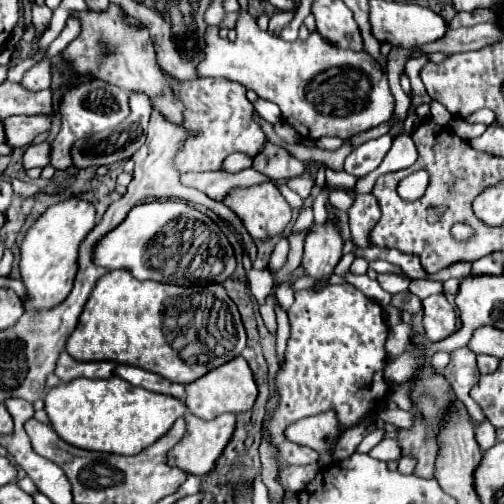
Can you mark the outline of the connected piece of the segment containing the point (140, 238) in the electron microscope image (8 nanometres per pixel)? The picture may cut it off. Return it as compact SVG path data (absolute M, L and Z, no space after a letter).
M154 200L134 206L134 210L128 212L126 220L98 242L94 250L94 262L110 270L124 268L138 280L158 280L174 284L194 284L198 280L210 280L220 284L236 270L234 248L228 242L226 234L220 230L220 226L210 216L180 200Z

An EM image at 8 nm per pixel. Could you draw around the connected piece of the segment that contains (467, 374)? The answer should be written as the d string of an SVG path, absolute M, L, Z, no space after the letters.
M458 348L452 352L452 360L444 369L443 374L450 382L452 391L455 396L468 408L468 412L472 414L474 420L484 422L486 416L482 412L482 408L470 398L470 388L478 382L478 366L476 366L476 354L468 348Z

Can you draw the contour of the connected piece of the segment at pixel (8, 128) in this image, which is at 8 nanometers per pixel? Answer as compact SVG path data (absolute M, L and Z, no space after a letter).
M12 116L4 118L4 132L6 132L6 144L10 148L22 148L28 146L34 136L48 132L52 128L52 120L46 116Z

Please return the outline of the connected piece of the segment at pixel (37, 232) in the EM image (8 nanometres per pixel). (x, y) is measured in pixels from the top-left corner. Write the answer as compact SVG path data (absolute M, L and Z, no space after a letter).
M70 198L50 206L36 224L28 230L22 242L20 272L22 282L28 290L24 302L26 310L46 310L58 306L72 290L76 272L78 272L78 248L80 242L96 226L96 208L82 198Z

